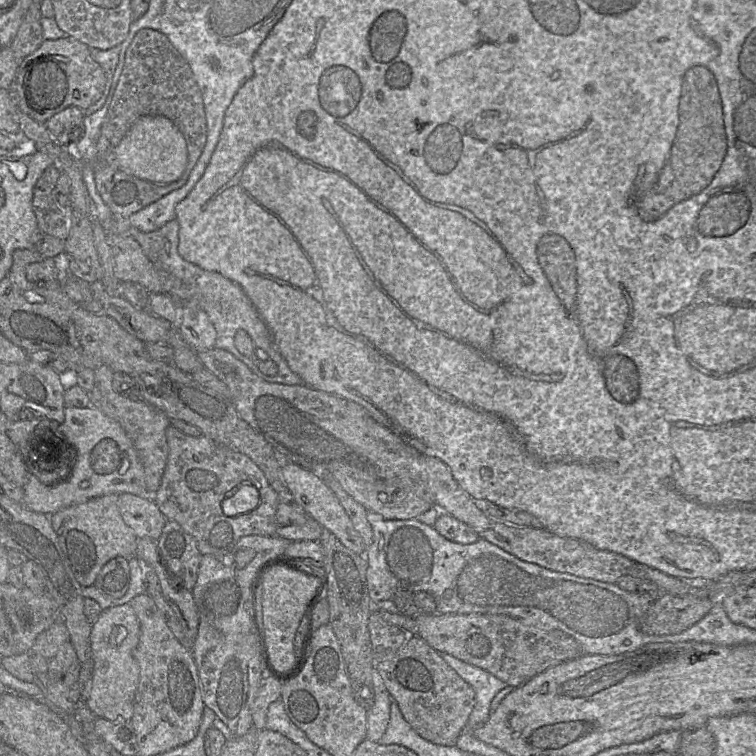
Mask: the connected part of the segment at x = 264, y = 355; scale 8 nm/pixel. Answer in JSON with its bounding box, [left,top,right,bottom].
[128,219,303,386]

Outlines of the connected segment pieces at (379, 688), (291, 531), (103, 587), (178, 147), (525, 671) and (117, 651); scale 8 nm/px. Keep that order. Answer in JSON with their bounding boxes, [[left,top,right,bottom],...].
[[366,668,392,742],[276,502,324,541],[94,556,129,598],[115,115,188,184],[414,614,584,687],[84,603,140,721]]

